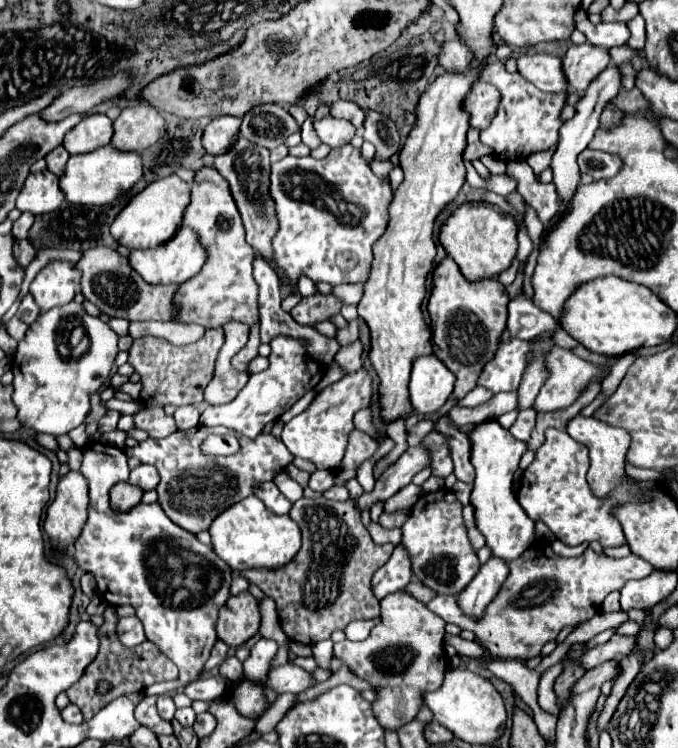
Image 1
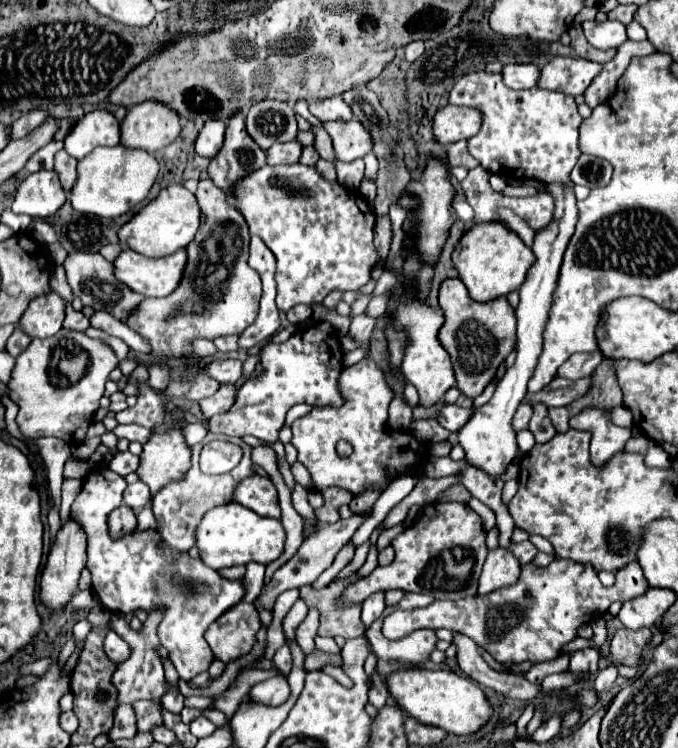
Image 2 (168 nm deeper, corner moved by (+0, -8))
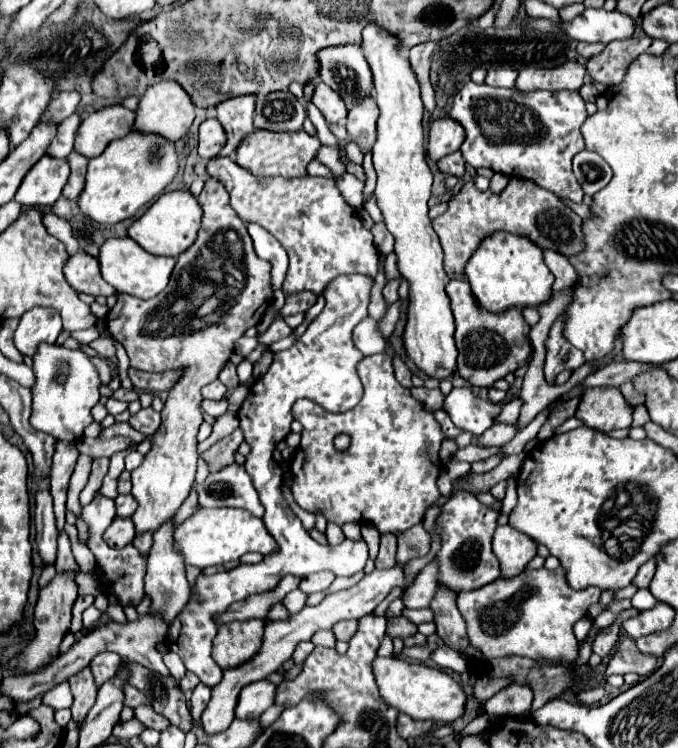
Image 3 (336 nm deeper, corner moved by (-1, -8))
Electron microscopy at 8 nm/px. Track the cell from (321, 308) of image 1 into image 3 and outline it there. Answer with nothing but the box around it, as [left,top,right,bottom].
[281,292,315,316]

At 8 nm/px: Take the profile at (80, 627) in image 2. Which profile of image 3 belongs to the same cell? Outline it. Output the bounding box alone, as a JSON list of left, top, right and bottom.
[41,681,73,710]

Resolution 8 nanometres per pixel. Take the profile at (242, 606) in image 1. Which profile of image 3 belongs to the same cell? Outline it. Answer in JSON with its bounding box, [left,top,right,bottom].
[213,620,263,670]

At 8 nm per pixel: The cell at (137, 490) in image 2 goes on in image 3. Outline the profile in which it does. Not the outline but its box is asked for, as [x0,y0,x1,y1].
[115,494,137,518]

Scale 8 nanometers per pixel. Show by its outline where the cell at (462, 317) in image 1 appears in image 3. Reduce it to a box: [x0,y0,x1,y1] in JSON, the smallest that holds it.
[447,280,533,388]

